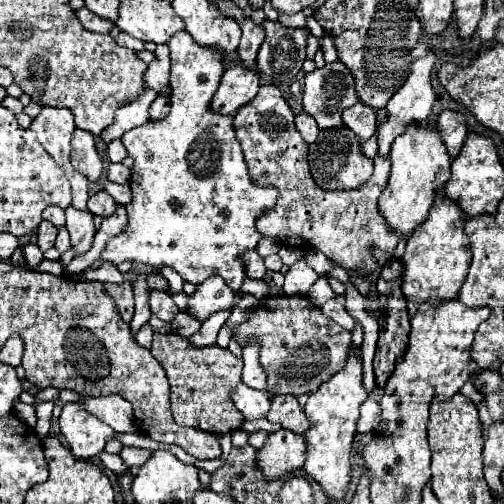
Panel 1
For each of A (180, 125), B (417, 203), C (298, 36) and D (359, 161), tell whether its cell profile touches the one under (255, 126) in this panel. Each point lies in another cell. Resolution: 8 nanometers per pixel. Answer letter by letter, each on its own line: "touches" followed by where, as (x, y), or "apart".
A: touches (254, 180)
B: touches (378, 199)
C: touches (273, 83)
D: touches (334, 189)

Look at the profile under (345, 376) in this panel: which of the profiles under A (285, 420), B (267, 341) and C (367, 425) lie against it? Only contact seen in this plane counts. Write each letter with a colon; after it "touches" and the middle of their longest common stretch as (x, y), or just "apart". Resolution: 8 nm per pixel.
A: touches (307, 421)
B: touches (334, 373)
C: touches (358, 415)

